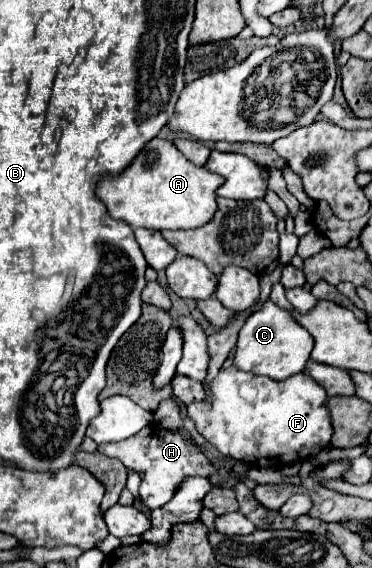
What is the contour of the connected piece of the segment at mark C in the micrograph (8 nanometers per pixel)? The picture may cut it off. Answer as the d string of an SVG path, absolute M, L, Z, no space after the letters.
M269 300L269 302L265 302L265 308L261 308L259 312L253 312L245 320L245 324L239 332L233 366L239 370L245 370L245 372L251 372L255 376L287 380L303 370L305 362L309 360L311 348L313 348L311 334L293 320L291 312L281 310L279 306L275 306Z

